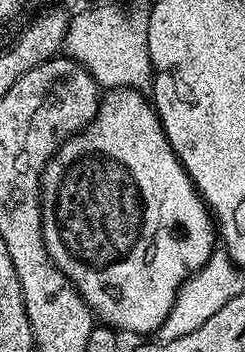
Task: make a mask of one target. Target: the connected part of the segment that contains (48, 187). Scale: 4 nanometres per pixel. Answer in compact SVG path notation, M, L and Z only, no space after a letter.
M115 88L106 91L100 97L95 118L77 133L69 137L58 148L57 153L47 162L45 172L41 176L41 229L43 230L43 242L51 262L63 275L77 288L77 292L85 300L90 312L102 325L108 326L118 333L124 332L153 332L156 333L162 322L169 317L173 303L177 301L177 293L181 291L181 285L197 272L205 267L214 255L213 243L219 240L215 231L215 221L205 206L204 200L197 192L193 180L187 174L187 170L179 162L175 150L167 142L167 134L163 130L161 120L153 109L152 103L145 100L140 91L132 88Z

